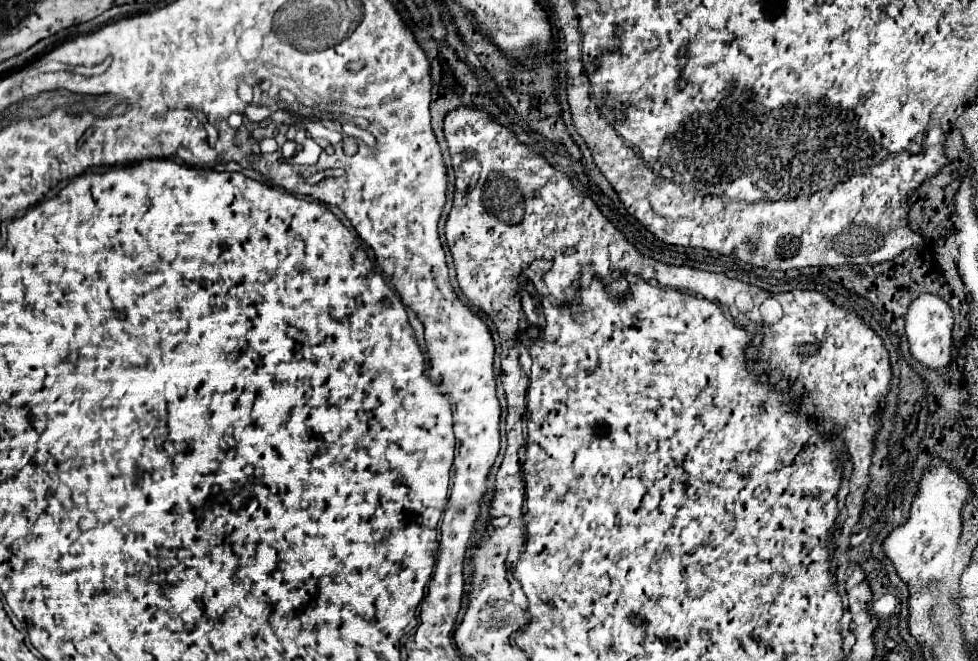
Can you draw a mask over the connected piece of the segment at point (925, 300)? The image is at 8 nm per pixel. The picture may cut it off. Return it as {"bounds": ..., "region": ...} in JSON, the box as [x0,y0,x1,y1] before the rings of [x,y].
{"bounds":[905,295,953,369],"region":[[[921,295],[915,299],[907,311],[905,333],[909,339],[911,355],[921,361],[925,367],[943,369],[951,361],[951,329],[953,329],[953,311],[937,295]]]}

